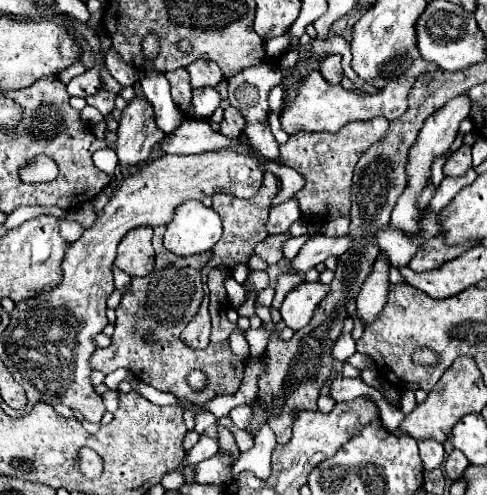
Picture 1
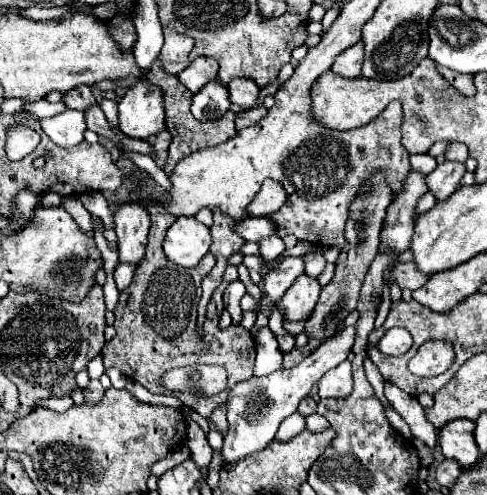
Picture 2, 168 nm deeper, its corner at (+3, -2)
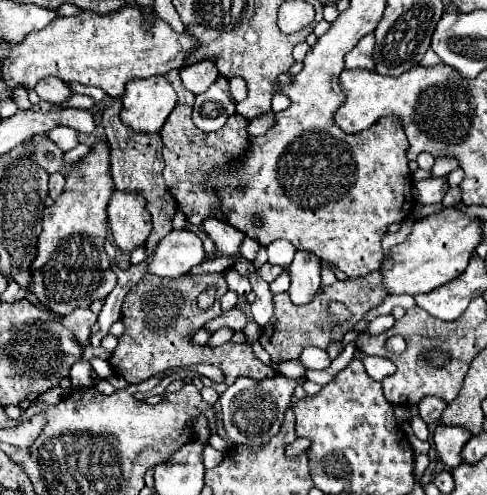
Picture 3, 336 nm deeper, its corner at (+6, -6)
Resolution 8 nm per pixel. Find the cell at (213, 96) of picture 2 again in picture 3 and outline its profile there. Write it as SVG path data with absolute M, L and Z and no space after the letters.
M220 76L206 92L196 96L192 120L202 132L216 132L234 112L236 104L230 96L228 78Z

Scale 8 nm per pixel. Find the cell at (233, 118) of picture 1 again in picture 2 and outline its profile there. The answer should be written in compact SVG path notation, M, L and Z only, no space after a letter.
M255 106L255 108L243 110L243 112L237 114L235 126L237 126L237 130L243 130L243 128L247 128L247 126L257 124L265 114L267 114L267 108L265 108L265 106Z

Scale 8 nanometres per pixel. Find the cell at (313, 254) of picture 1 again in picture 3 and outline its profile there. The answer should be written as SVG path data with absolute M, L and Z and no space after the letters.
M258 272L250 274L250 282L252 282L252 290L256 292L256 300L252 304L252 318L260 328L264 328L272 318L272 310L274 310L272 292L268 290L268 282L264 282Z

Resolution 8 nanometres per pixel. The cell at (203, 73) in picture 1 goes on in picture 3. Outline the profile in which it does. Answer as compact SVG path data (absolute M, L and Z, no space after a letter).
M202 60L202 62L196 62L196 64L186 66L186 68L180 70L182 84L192 94L202 94L212 82L216 82L218 76L220 76L220 72L218 72L216 64L210 62L210 60Z

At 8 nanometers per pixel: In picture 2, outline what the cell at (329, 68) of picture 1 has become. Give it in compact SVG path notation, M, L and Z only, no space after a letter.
M357 42L355 46L343 50L337 56L337 60L331 66L331 72L343 78L357 78L361 76L361 64L363 64L363 46L361 42Z

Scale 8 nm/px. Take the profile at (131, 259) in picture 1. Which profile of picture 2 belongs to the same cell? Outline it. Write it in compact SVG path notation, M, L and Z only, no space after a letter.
M121 204L115 214L115 232L119 240L119 262L139 264L145 258L145 244L149 234L149 214L141 206Z

